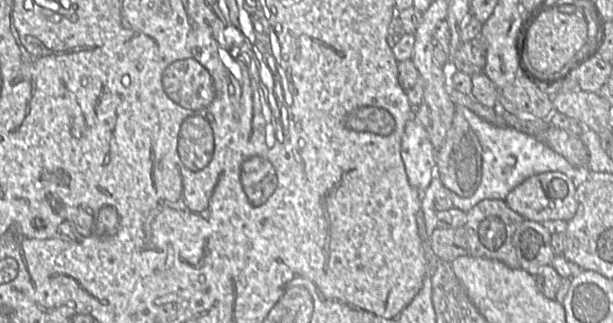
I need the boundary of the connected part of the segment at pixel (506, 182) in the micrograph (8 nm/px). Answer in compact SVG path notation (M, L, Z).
M455 105L455 107L456 111L460 112L467 120L481 144L483 151L481 181L471 197L462 198L453 191L447 189L436 173L433 175L429 186L421 195L421 208L429 236L432 231L437 228L437 212L434 208L434 201L436 198L448 197L452 201L454 208L467 212L484 199L505 200L506 196L513 188L532 175L551 171L562 172L570 179L577 181L581 177L581 171L587 170L572 166L563 156L549 148L540 139L536 139L508 125L496 126L491 124L477 116L465 106Z

